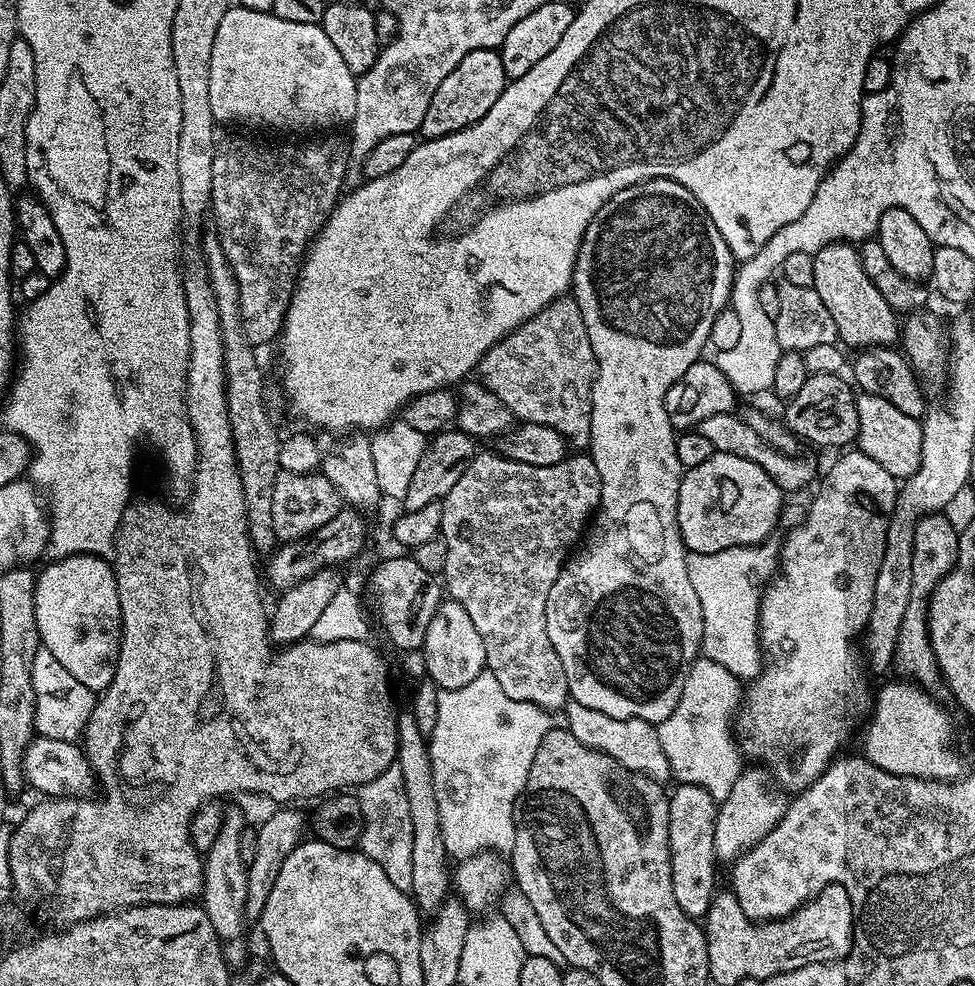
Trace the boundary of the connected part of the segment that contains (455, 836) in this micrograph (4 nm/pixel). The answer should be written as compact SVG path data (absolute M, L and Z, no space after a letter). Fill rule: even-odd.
M487 670L466 687L440 692L440 717L430 737L434 795L441 816L442 838L453 861L459 862L479 852L511 853L514 846L514 806L528 787L530 766L542 738L550 731L549 713L530 702L518 702L498 686L498 678Z

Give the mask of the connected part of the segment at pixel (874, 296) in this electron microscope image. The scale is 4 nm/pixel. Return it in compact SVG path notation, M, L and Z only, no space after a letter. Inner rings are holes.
M841 242L822 246L822 250L814 253L814 282L811 287L818 294L818 298L822 298L826 310L830 310L830 318L834 318L836 335L849 349L887 348L901 339L902 324L898 319L898 313L890 306L890 302L886 302L886 298L882 298L882 293L874 286L874 282L870 282L866 270L862 270L859 251L851 243Z

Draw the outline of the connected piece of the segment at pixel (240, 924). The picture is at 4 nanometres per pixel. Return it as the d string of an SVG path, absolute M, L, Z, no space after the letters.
M228 808L224 813L224 824L220 827L218 838L214 838L214 846L203 857L204 861L204 891L202 906L210 918L210 926L214 926L215 933L224 949L224 960L231 966L242 963L248 952L244 936L246 917L246 874L248 865L242 862L242 853L238 847L238 838L242 838L242 830L246 827L244 816L236 808Z

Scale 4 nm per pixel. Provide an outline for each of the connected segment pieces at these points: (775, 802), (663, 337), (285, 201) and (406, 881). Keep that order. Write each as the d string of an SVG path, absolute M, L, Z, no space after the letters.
M745 767L740 777L726 794L724 800L719 801L714 822L714 850L717 861L734 862L748 849L755 846L767 832L784 817L786 800L783 800L781 789L774 783L771 775L763 767Z
M661 176L618 190L618 194L614 194L603 206L597 208L578 246L570 292L578 302L578 310L582 310L582 322L586 322L586 334L590 334L590 346L596 359L588 448L594 466L598 466L602 482L598 512L601 525L593 523L587 529L582 543L575 549L574 554L565 560L564 569L558 574L554 586L550 586L550 598L546 598L546 634L550 634L550 646L554 646L558 662L562 662L562 670L566 670L569 697L575 703L590 706L590 710L606 714L615 720L645 720L646 723L655 726L670 718L670 714L674 714L674 706L678 706L678 698L682 698L686 674L702 652L702 602L698 602L698 594L694 594L694 585L690 582L689 553L684 547L684 539L678 526L678 490L680 477L686 469L678 462L678 432L666 414L664 399L666 390L670 390L670 386L674 386L674 382L678 382L682 374L686 374L686 370L690 370L690 366L694 366L697 360L705 355L704 348L709 347L710 330L718 317L729 307L737 267L738 262L732 257L730 246L726 246L722 234L718 234L718 226L714 226L712 219L704 213L704 207L696 201L694 194L690 194L690 190L686 190L678 182Z
M308 138L305 144L280 144L277 148L271 148L268 144L259 144L256 140L224 140L221 139L216 146L216 153L214 154L214 162L212 163L212 202L210 205L210 216L213 216L216 219L216 224L214 224L214 231L218 234L218 238L222 242L222 250L226 254L226 258L230 262L230 270L234 270L234 278L238 282L238 302L240 303L240 309L242 310L242 322L244 323L244 333L246 334L246 338L253 344L254 346L261 346L260 344L268 344L277 339L277 336L280 334L282 327L284 325L284 316L288 312L288 307L290 306L290 302L292 301L292 295L294 294L294 290L296 289L296 282L300 275L300 266L301 263L312 243L315 240L316 235L320 232L320 227L324 225L328 221L328 216L332 211L336 209L336 205L338 201L341 199L342 191L340 192L340 187L343 184L346 184L346 177L348 174L348 169L350 167L350 152L347 147L344 148L339 144L336 140L312 140L316 138Z
M397 763L391 764L382 774L378 774L378 778L359 785L354 795L360 801L364 819L359 851L378 862L378 866L382 866L382 871L386 873L386 878L390 878L398 890L411 893L414 830L411 828L410 807L403 786L402 770Z

